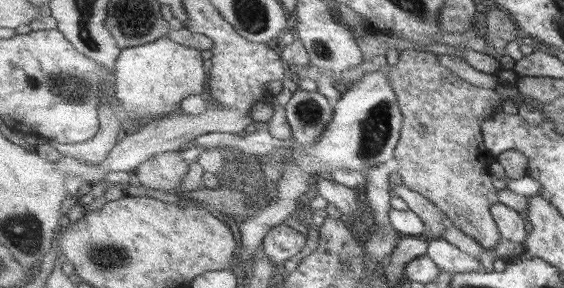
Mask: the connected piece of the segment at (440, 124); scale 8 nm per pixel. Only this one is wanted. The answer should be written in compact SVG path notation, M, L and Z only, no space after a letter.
M370 32L356 39L364 60L359 67L344 71L337 91L345 93L348 81L359 81L374 69L389 76L400 99L404 115L400 142L395 157L397 173L409 189L422 193L448 216L452 225L476 239L485 249L501 241L501 232L492 214L492 205L500 202L500 191L493 185L491 163L495 156L485 145L484 123L488 114L502 107L504 100L495 88L484 89L470 85L447 69L437 55L406 49L399 53L398 63L388 66L387 49L397 49L397 39L387 33Z

